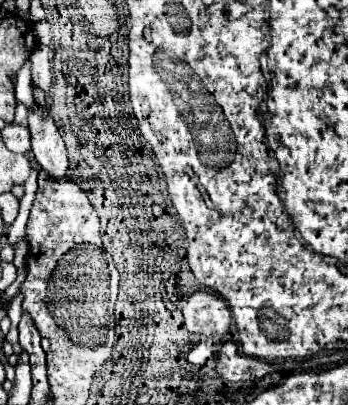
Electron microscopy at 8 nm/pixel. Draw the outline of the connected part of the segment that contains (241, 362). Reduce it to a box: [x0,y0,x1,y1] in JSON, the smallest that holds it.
[217,341,249,381]

